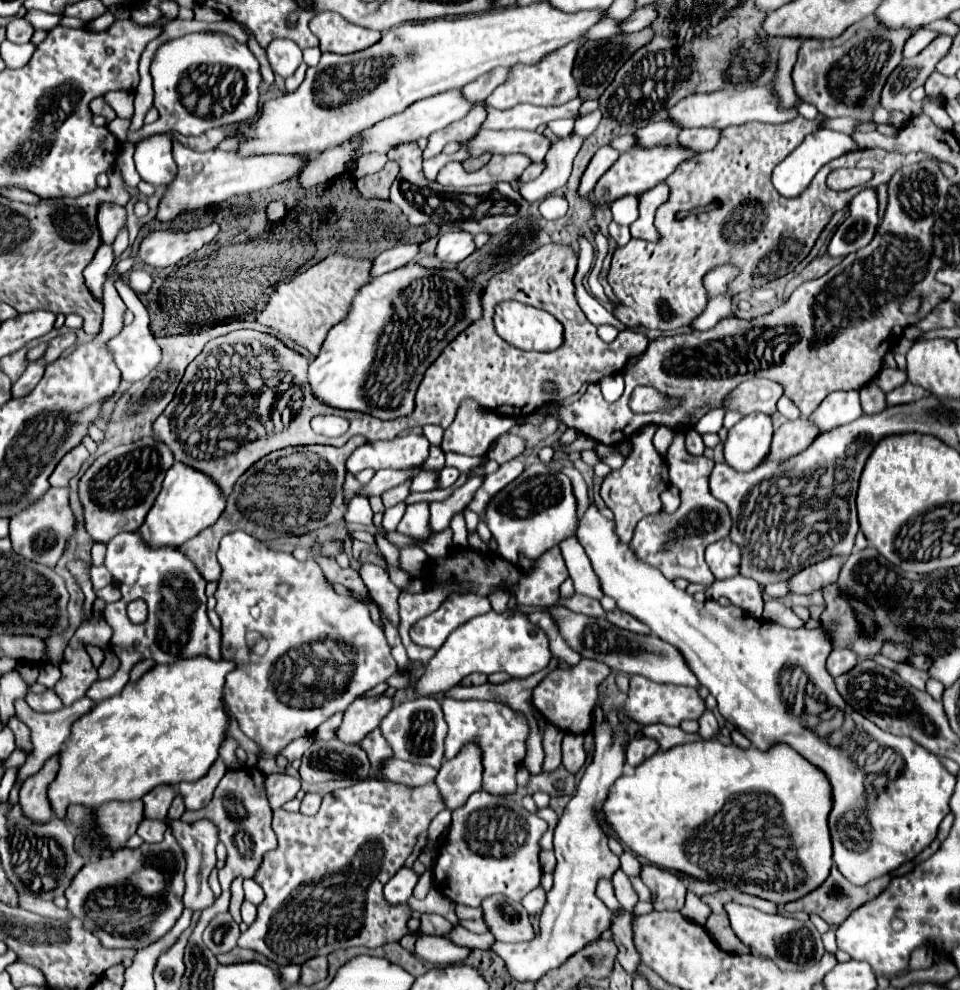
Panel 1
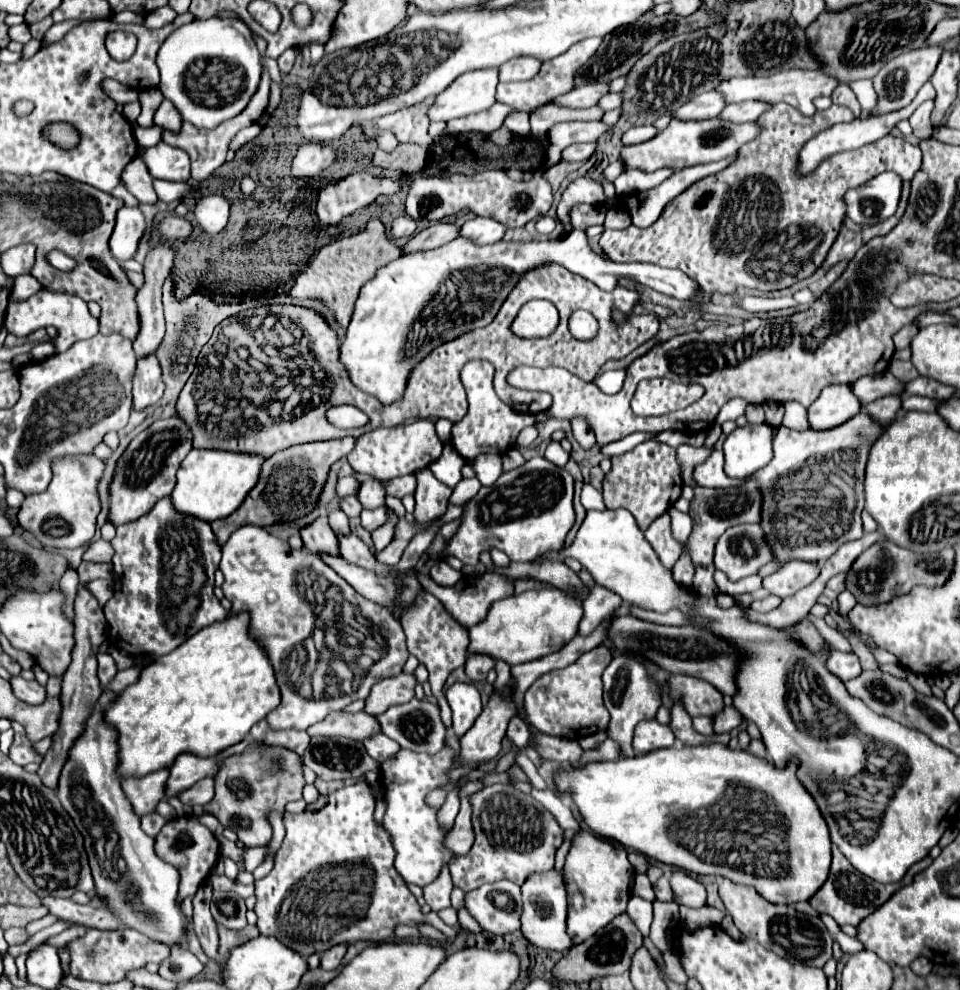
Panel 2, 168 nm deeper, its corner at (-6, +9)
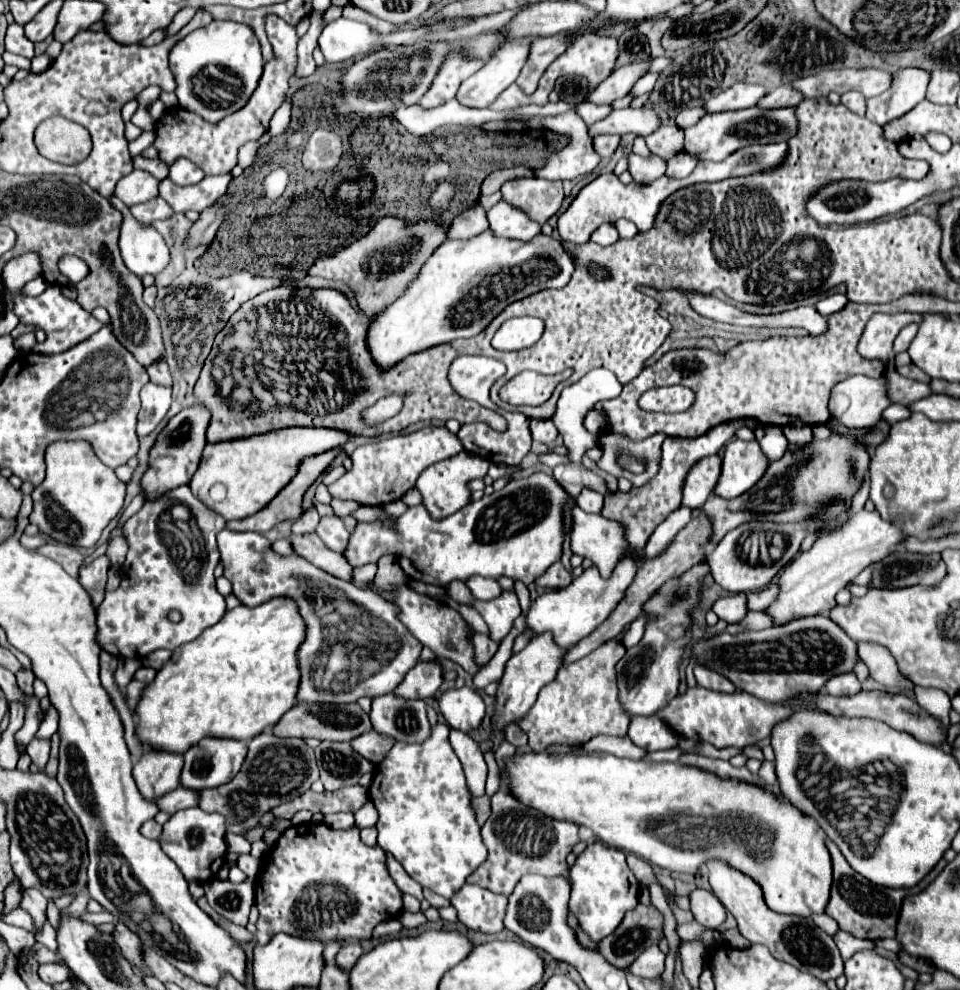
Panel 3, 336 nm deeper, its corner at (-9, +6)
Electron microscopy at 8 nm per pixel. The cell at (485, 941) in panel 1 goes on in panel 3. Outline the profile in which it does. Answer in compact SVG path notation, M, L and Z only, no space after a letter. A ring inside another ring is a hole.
M301 824L287 828L265 854L261 882L257 882L255 888L255 902L259 910L255 934L257 942L267 944L279 932L301 938L317 938L325 942L371 938L371 932L379 922L397 918L403 908L401 892L391 880L385 862L385 850L379 846L365 846L355 826L349 830L333 830L327 824Z

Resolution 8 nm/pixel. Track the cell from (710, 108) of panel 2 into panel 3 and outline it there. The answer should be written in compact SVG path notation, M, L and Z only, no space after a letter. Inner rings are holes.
M733 84L731 88L723 90L721 94L713 96L709 102L705 102L707 112L725 112L725 110L741 110L755 106L763 96L767 94L765 86L757 84Z

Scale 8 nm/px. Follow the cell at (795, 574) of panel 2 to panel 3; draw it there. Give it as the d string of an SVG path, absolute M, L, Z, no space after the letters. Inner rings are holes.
M777 584L759 592L747 592L747 610L765 610L777 596Z

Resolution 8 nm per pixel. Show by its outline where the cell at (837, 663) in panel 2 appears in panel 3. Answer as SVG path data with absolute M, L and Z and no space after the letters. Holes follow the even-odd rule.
M847 672L845 676L833 676L833 680L825 684L825 690L831 696L853 696L861 690L861 684L853 672Z

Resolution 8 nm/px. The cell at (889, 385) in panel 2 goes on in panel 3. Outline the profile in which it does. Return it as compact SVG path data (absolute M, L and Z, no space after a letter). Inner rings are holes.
M895 370L887 372L887 380L889 380L889 398L897 404L903 404L903 406L909 406L909 404L933 394L929 384L897 376Z

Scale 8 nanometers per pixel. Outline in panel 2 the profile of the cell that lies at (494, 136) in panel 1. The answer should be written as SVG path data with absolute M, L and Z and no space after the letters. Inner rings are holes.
M568 121L568 123L556 123L548 133L548 141L552 145L552 163L556 163L560 157L558 153L572 145L572 143L580 143L580 141L596 141L604 131L608 129L608 125L604 125L602 121Z

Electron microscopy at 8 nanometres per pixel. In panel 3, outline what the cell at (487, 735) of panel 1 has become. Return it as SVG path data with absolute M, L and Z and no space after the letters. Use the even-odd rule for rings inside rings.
M463 686L447 690L439 696L439 712L451 728L469 732L473 728L479 728L483 722L485 704L477 690Z

